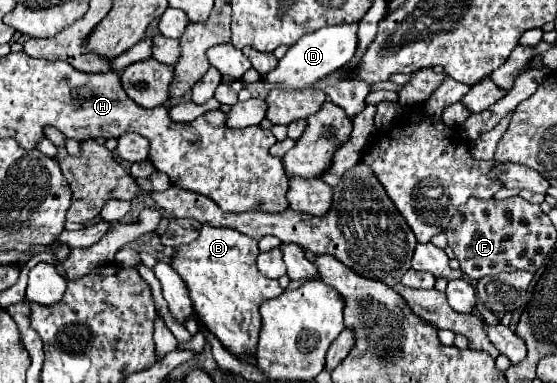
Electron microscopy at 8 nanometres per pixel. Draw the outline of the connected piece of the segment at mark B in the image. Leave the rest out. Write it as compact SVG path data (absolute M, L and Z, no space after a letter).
M204 224L200 236L186 246L180 246L172 268L182 276L190 290L194 312L204 326L222 342L222 346L240 358L242 354L256 356L262 316L258 312L264 300L282 294L278 280L270 280L256 268L258 242L232 228L214 228Z

